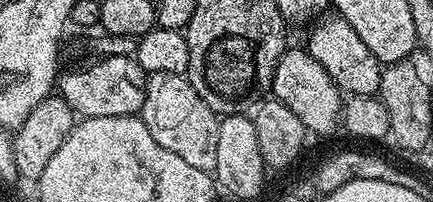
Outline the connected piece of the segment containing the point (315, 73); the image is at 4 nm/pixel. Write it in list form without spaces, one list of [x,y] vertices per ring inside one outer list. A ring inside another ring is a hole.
[[[292,46],[285,51],[274,70],[270,92],[275,99],[290,106],[290,110],[294,110],[298,118],[302,118],[309,133],[332,132],[338,128],[338,121],[342,116],[342,93],[330,74],[326,74],[326,70],[322,70],[322,66],[318,66],[316,59],[303,47]]]

